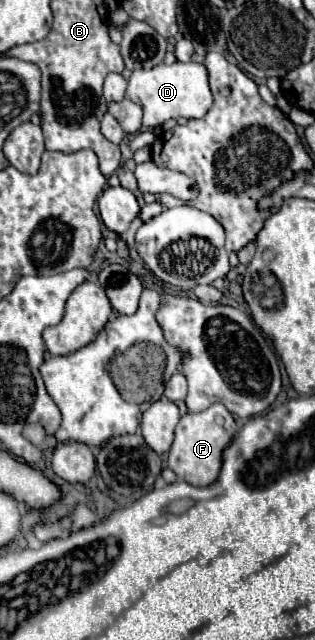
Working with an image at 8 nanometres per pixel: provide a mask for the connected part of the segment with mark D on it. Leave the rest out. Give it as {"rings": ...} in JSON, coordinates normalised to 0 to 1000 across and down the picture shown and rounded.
{"rings":[[[556,95],[549,102],[511,98],[486,108],[422,111],[410,120],[397,152],[454,170],[454,198],[505,198],[530,186],[568,186],[568,183],[632,186],[670,170],[676,161],[657,130],[657,111],[644,98],[619,98],[619,95],[594,95],[594,98]]]}

